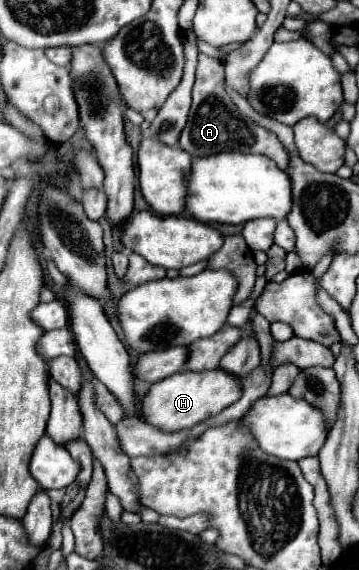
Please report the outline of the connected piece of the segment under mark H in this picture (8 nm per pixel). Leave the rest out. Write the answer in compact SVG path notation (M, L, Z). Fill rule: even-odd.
M182 370L180 374L174 374L170 378L164 378L148 388L148 392L142 398L142 418L162 430L162 432L178 432L178 430L190 430L190 426L204 422L206 418L212 418L214 414L220 414L226 406L230 406L234 400L238 400L242 394L240 380L224 370L204 370L204 372L188 372Z

